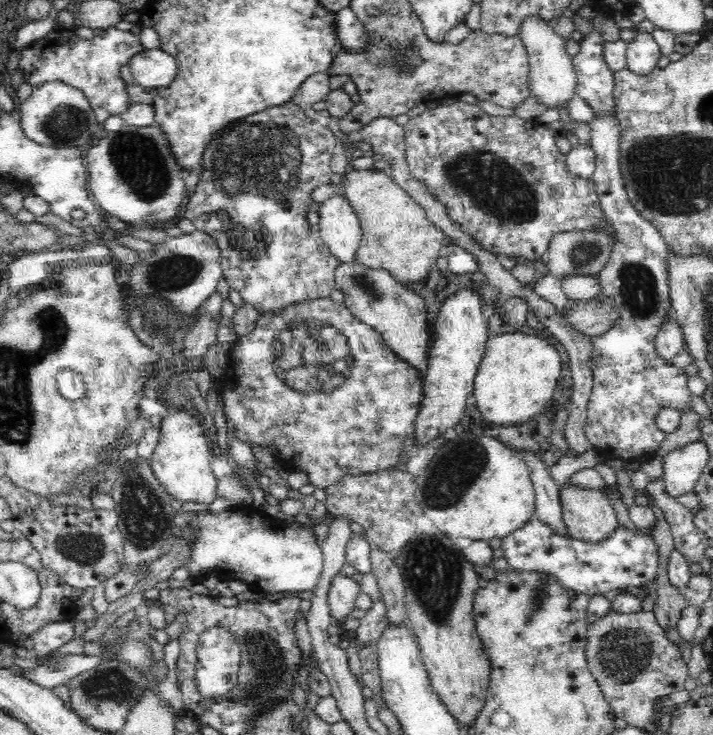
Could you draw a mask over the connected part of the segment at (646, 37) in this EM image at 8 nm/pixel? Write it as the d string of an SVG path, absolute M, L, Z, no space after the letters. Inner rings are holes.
M638 29L638 34L627 43L626 67L636 75L645 75L658 64L660 56L660 46L652 34Z

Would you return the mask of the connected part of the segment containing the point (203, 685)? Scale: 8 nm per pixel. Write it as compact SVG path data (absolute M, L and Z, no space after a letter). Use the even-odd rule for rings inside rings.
M212 627L200 635L196 652L195 681L199 694L204 698L218 698L230 692L238 680L241 657L245 653L242 643L226 627Z

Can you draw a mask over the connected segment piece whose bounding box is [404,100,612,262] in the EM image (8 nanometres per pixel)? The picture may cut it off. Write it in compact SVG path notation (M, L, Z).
M458 100L447 106L438 105L434 110L427 108L422 114L410 117L404 127L407 133L406 159L412 177L426 186L428 192L434 195L438 202L445 204L448 216L460 226L464 233L468 233L476 242L482 244L486 250L509 257L521 256L524 260L534 262L544 257L548 250L550 239L552 239L555 233L571 232L574 229L590 229L592 226L596 226L596 228L602 229L606 235L612 234L611 228L608 227L606 222L606 217L604 217L602 209L598 206L598 193L596 193L594 188L594 180L576 177L568 169L568 165L566 165L567 154L563 154L556 147L556 132L544 127L538 120L528 121L516 115L490 116L484 113L478 105L466 104L466 102Z

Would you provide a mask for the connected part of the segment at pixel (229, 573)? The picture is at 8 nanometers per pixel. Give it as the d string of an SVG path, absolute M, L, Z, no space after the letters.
M253 507L232 508L220 514L207 511L196 512L189 526L197 526L195 543L191 544L189 559L184 567L190 573L190 579L197 576L216 576L219 581L244 581L251 590L276 592L301 592L311 590L317 584L323 572L323 552L320 541L314 532L308 532L300 526L290 526L277 522Z

